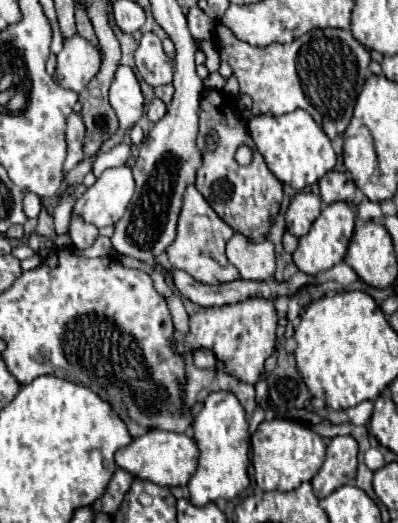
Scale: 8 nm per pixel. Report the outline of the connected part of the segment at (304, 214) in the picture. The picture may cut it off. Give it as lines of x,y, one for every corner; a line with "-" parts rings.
298,192
286,212
286,230
294,236
304,236
320,216
320,206
320,196
312,192

